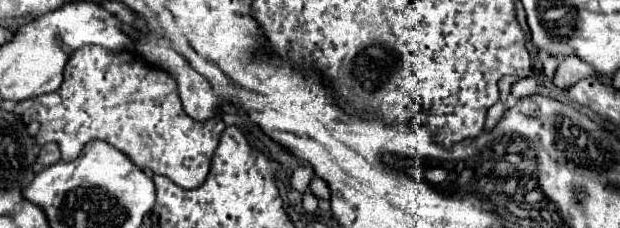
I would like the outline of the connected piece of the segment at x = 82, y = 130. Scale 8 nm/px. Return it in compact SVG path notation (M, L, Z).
M80 47L78 51L74 51L74 55L70 55L66 63L62 87L54 93L34 99L32 107L24 115L24 121L26 125L34 121L42 123L42 127L34 137L36 143L38 145L50 141L58 143L62 151L62 161L74 161L88 141L100 139L122 151L142 171L152 169L158 175L166 175L182 189L196 189L198 185L204 183L210 171L210 159L220 141L220 133L226 127L220 117L208 121L190 119L182 109L176 79L168 71L148 65L134 51L128 51L126 55L126 51L116 53L116 51L106 51L104 47Z

